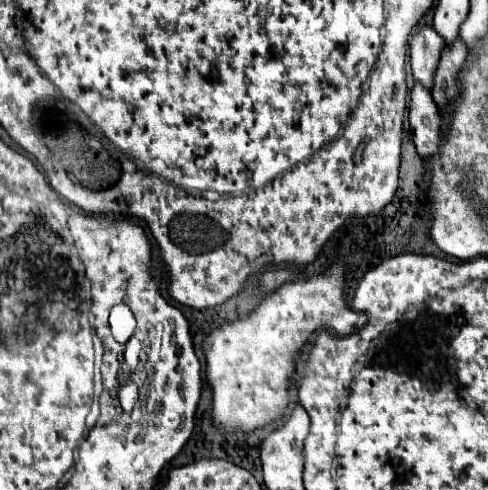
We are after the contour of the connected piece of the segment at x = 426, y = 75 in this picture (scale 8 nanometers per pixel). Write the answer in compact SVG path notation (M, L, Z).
M421 27L411 39L411 69L417 83L425 89L433 89L433 71L437 69L437 59L441 59L443 51L441 35L431 27Z

